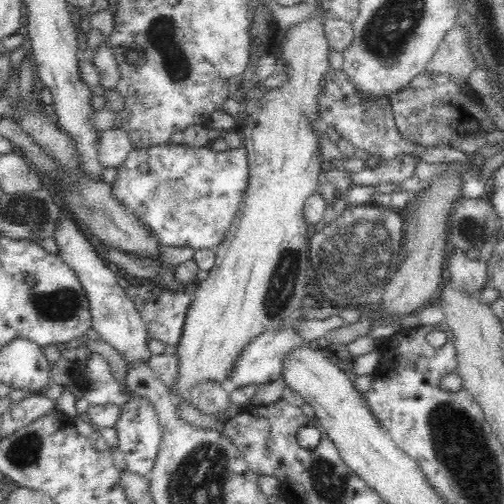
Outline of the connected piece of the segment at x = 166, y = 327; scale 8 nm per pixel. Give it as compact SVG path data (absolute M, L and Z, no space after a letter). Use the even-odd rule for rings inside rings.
M151 280L140 285L138 294L131 300L141 315L147 335L164 345L176 346L192 296L193 289L189 292L173 292Z

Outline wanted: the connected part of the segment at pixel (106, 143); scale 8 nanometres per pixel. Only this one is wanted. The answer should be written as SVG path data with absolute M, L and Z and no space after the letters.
M114 126L107 131L100 132L97 151L100 162L105 168L119 167L132 148L130 137L125 130Z

